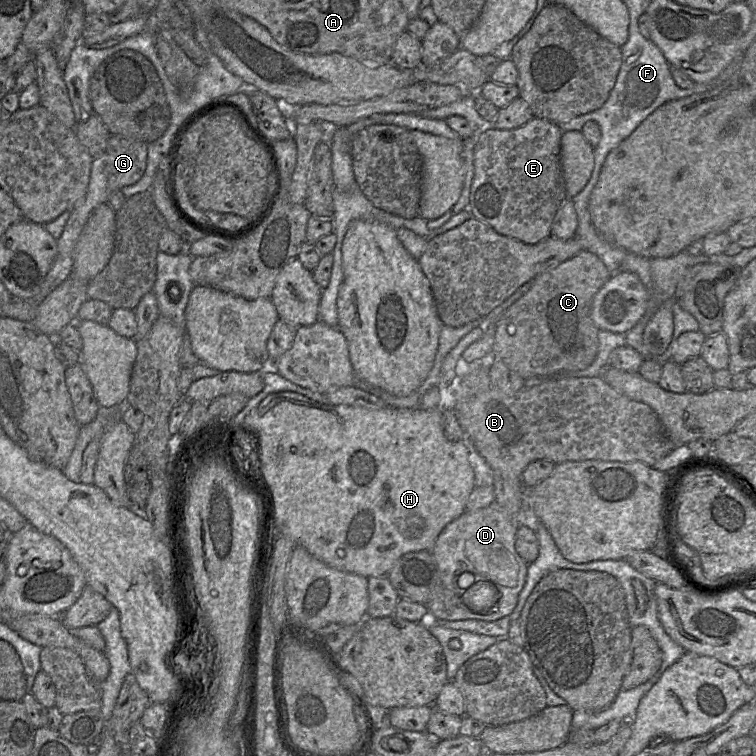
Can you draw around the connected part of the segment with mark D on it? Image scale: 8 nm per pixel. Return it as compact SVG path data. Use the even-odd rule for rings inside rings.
M492 501L485 508L465 511L444 527L431 550L436 561L436 572L427 607L436 619L496 621L513 612L518 595L526 582L528 570L528 563L515 549L515 537L520 525L521 509L518 516L512 516L496 501ZM464 572L474 575L473 583L467 589L479 582L496 587L498 600L488 613L477 614L463 602L462 596L467 589L459 587L458 581Z

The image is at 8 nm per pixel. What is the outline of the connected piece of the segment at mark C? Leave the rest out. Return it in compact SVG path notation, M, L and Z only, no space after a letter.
M586 250L536 276L530 289L494 324L495 360L501 360L523 379L586 369L599 347L600 329L591 317L592 301L611 276L603 261Z

